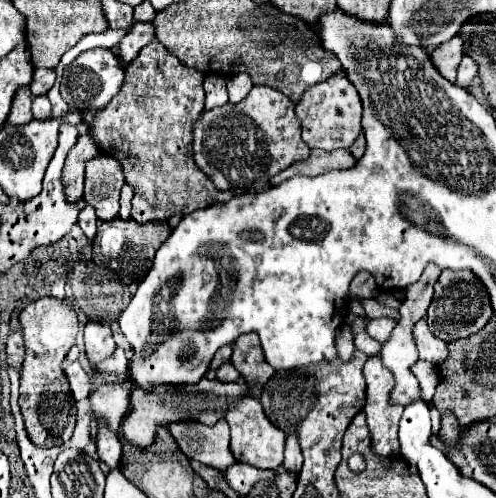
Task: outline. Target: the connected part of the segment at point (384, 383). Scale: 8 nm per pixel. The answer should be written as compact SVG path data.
M380 355L372 357L366 361L364 365L364 379L366 379L366 405L364 405L364 413L366 413L366 423L370 429L370 439L372 439L372 451L376 451L376 455L384 455L384 457L392 457L400 453L400 445L398 445L398 421L402 415L402 407L392 407L388 403L388 395L392 391L392 373L382 365Z

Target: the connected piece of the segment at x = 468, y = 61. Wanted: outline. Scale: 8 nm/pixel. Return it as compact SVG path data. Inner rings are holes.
M464 55L464 59L460 61L460 67L458 67L458 77L456 77L456 85L460 87L468 87L472 77L478 73L478 65L472 57Z

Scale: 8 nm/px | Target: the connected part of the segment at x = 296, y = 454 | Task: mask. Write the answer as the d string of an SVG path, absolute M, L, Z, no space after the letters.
M288 435L286 437L286 453L284 453L284 469L290 471L290 473L300 473L300 467L302 467L302 451L300 451L300 445L298 445L298 439L296 435Z

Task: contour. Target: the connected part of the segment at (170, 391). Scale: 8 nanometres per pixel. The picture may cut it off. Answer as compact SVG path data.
M200 379L196 385L180 385L180 387L154 387L150 391L144 391L136 387L130 393L130 411L120 421L120 429L128 443L140 449L148 449L156 441L158 427L168 427L170 423L182 423L182 421L200 421L208 427L212 427L216 421L220 421L228 407L232 403L238 403L244 397L250 397L252 391L246 383L222 383L218 379Z

